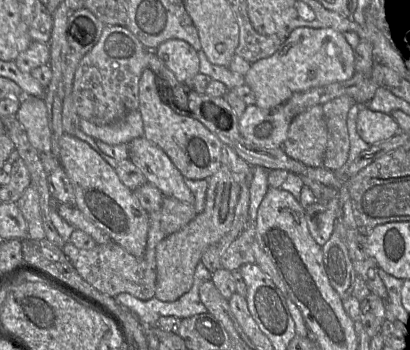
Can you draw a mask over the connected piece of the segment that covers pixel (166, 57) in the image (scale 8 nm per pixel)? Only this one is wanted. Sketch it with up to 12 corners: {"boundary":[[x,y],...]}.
{"boundary":[[169,39],[154,50],[179,83],[199,73],[186,41]]}

